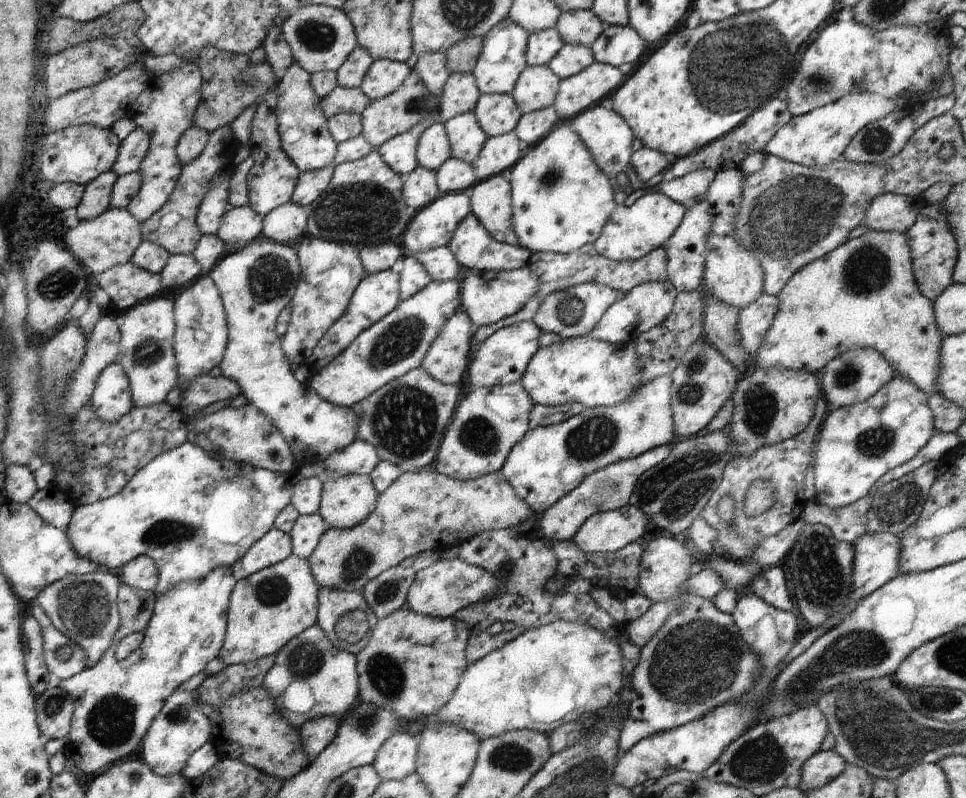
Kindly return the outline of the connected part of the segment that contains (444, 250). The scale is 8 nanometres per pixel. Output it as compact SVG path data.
M444 245L426 252L409 254L418 260L432 281L444 282L456 279L461 265L448 245Z

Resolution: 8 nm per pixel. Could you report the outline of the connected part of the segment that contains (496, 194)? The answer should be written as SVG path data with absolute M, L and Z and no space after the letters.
M506 173L477 182L468 191L471 213L496 242L519 246L512 220L511 186Z

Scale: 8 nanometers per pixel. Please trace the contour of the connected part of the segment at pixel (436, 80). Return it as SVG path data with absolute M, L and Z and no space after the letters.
M446 53L425 54L423 57L419 57L413 69L420 76L422 84L428 88L428 92L432 96L436 96L436 100L439 100L442 96L445 82L451 74L446 68Z

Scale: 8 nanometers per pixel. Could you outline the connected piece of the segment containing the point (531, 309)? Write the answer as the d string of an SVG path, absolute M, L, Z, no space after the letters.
M593 244L584 245L577 251L571 253L532 253L528 259L527 267L532 270L532 274L536 274L540 278L540 288L538 292L526 302L526 306L508 318L503 318L498 322L475 328L472 346L470 346L470 360L474 358L476 350L480 348L480 344L486 341L501 328L521 323L524 321L532 321L540 305L552 294L552 292L568 291L572 286L582 283L595 283L609 286L612 290L619 292L621 296L628 294L632 288L636 288L639 284L645 282L664 282L668 279L667 275L667 256L663 247L652 250L636 260L616 262L612 259L602 257L595 251Z

